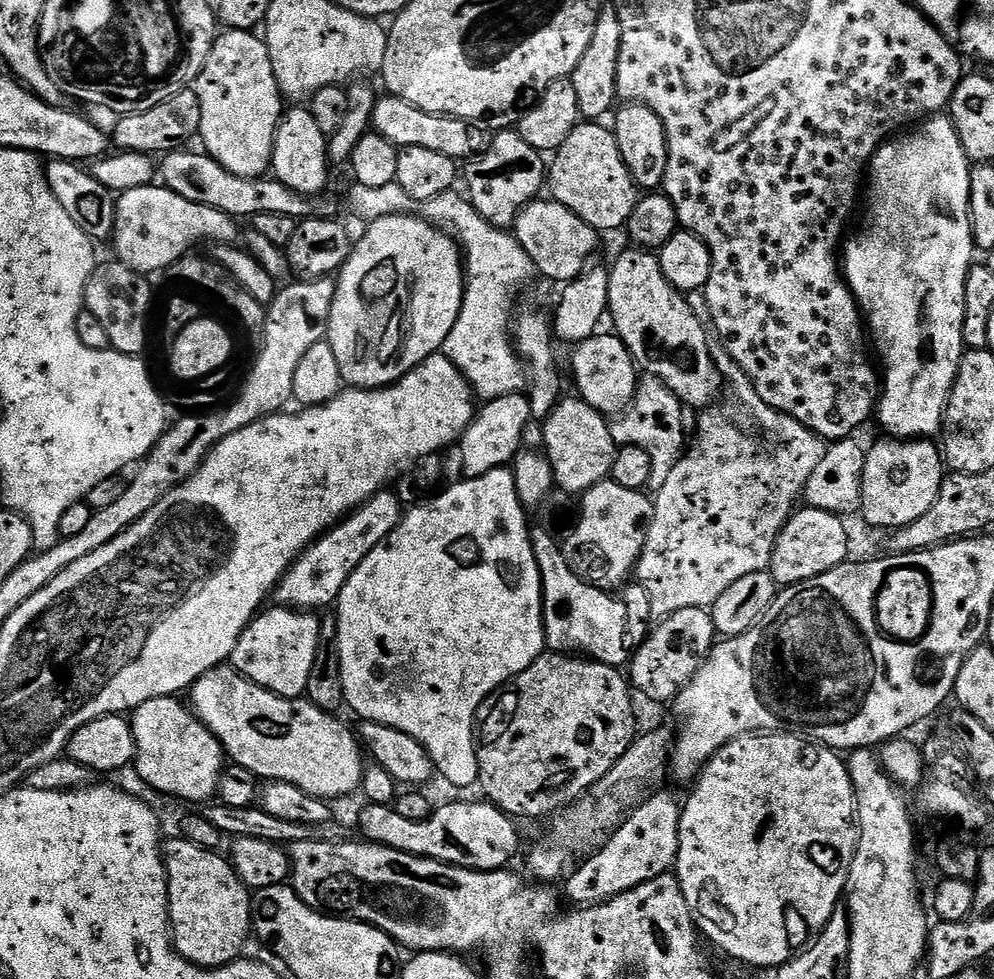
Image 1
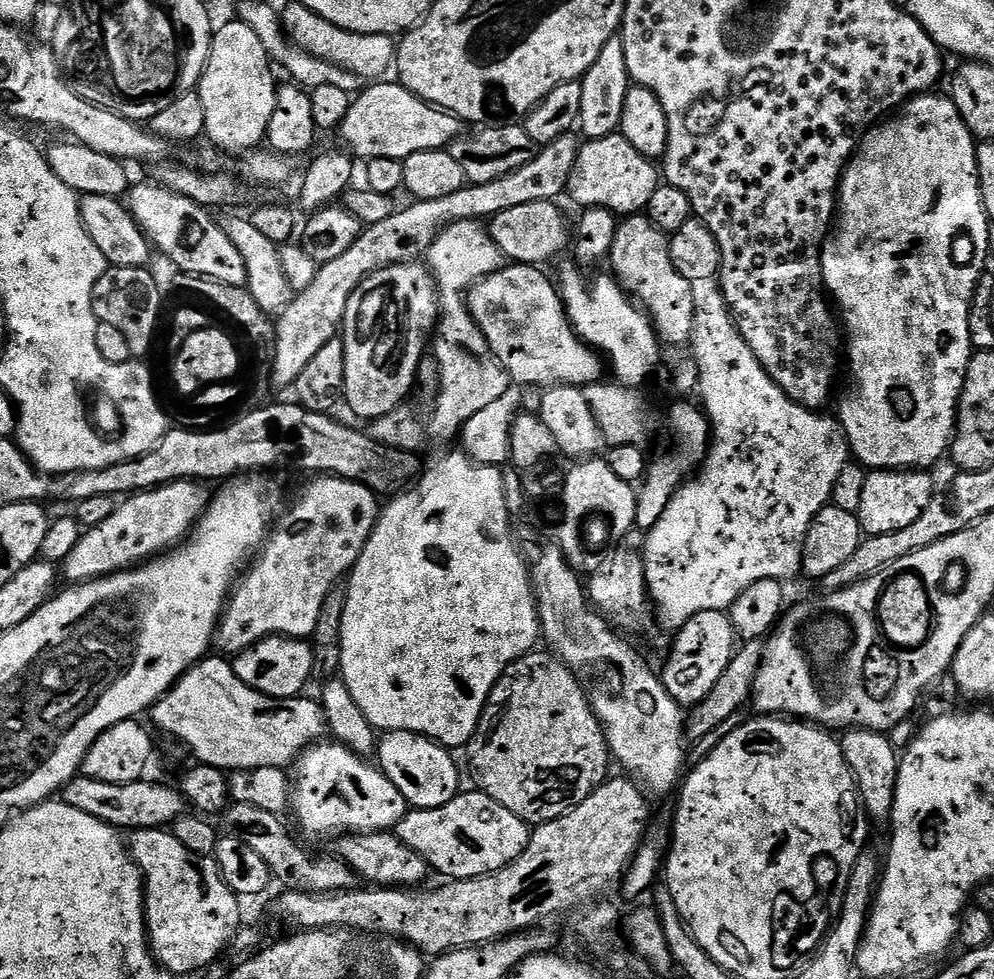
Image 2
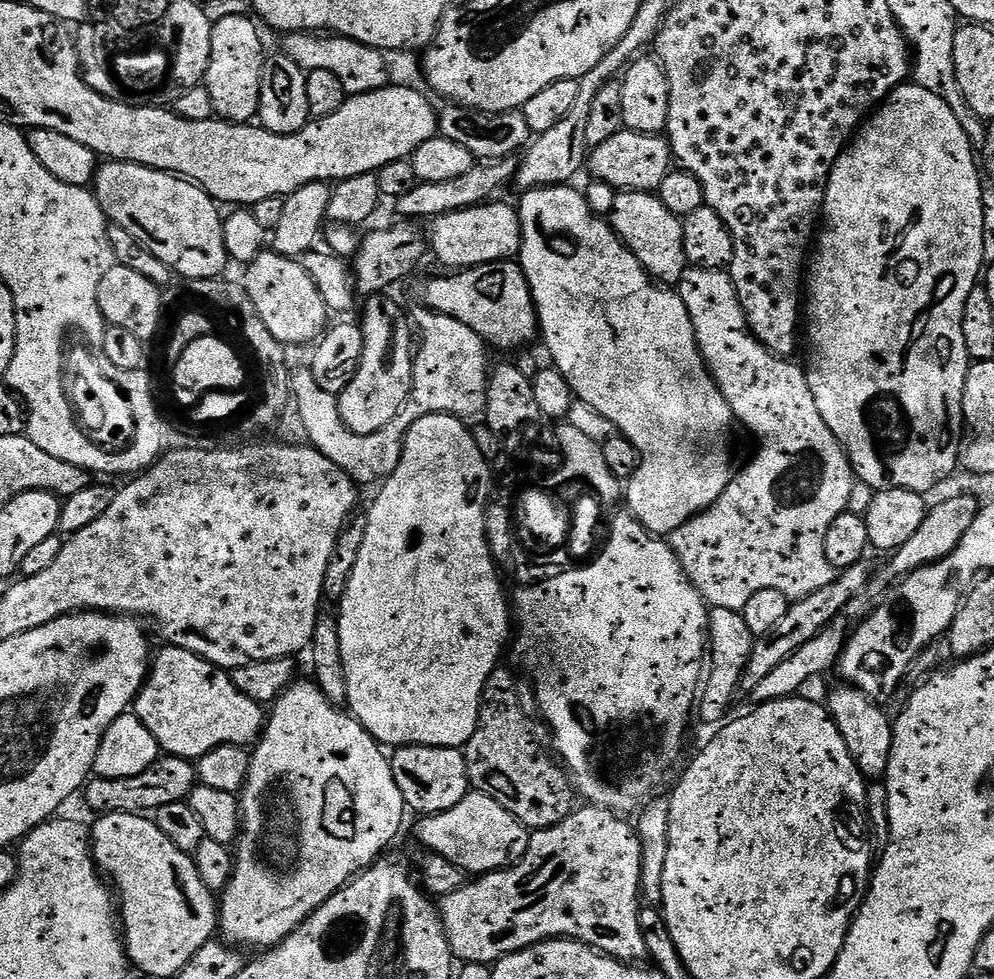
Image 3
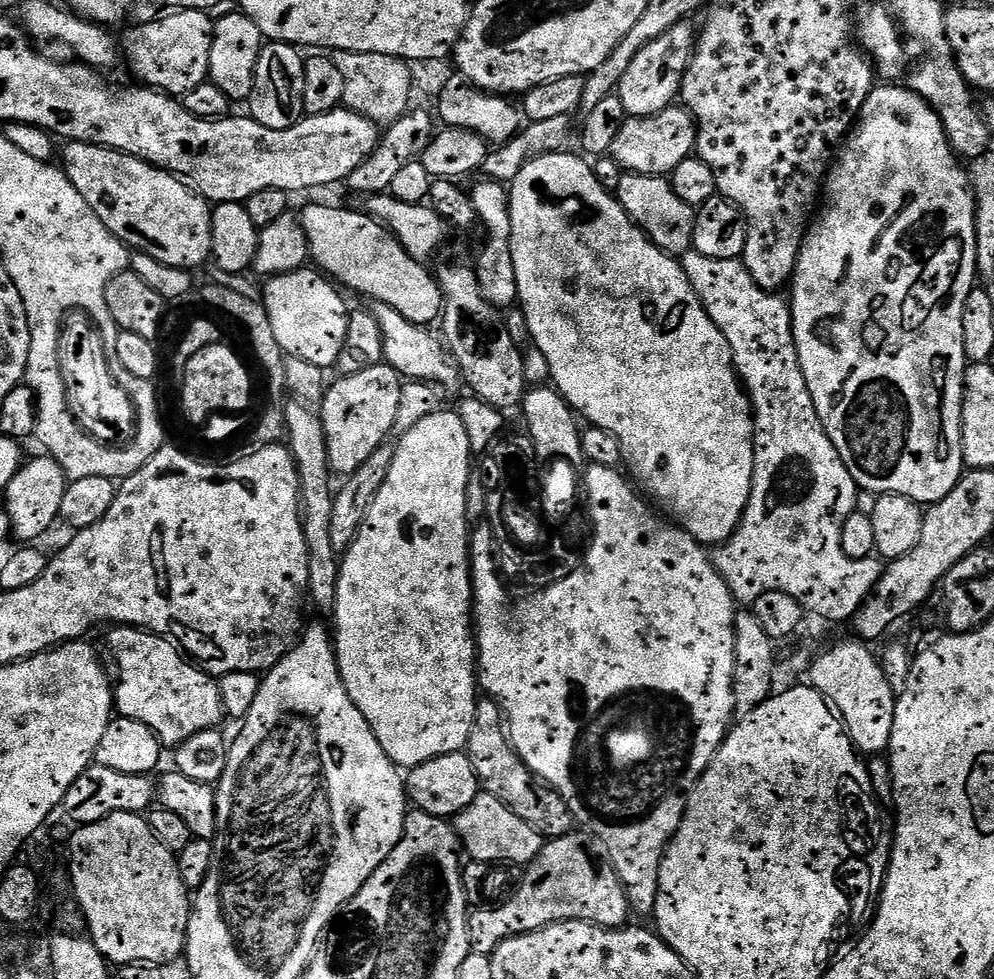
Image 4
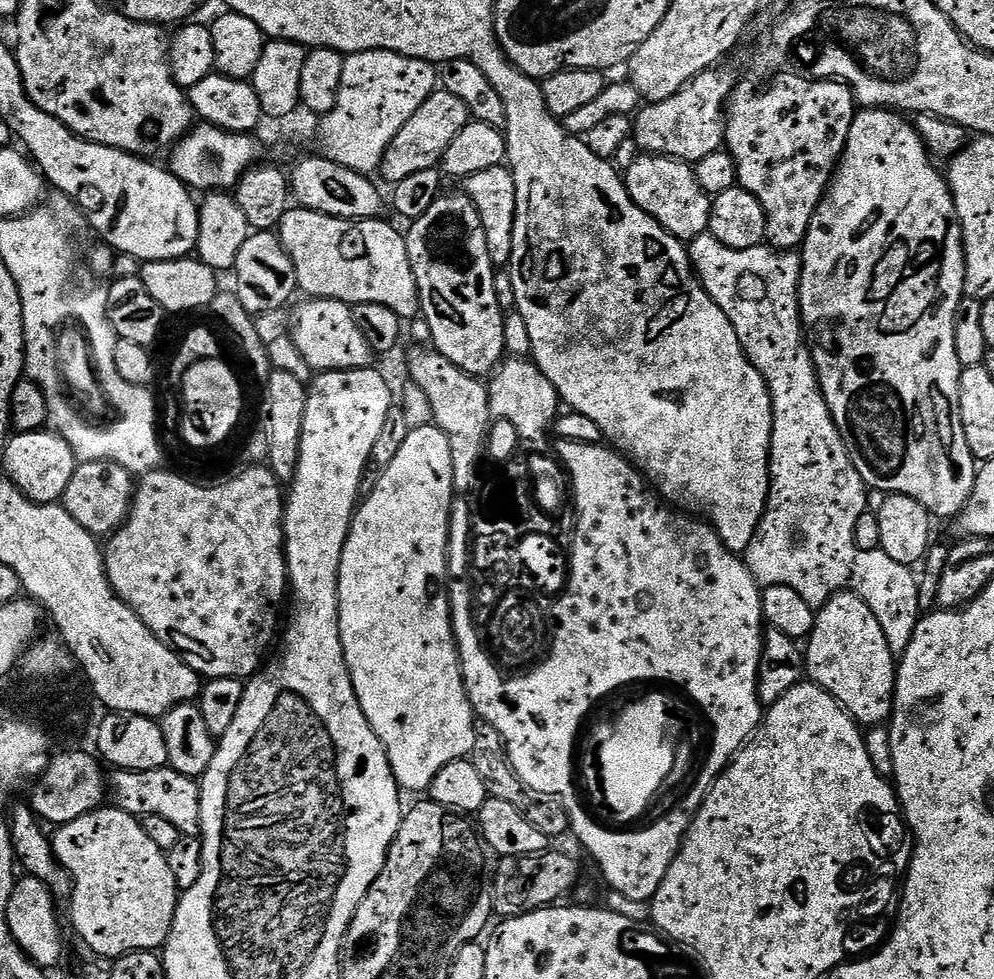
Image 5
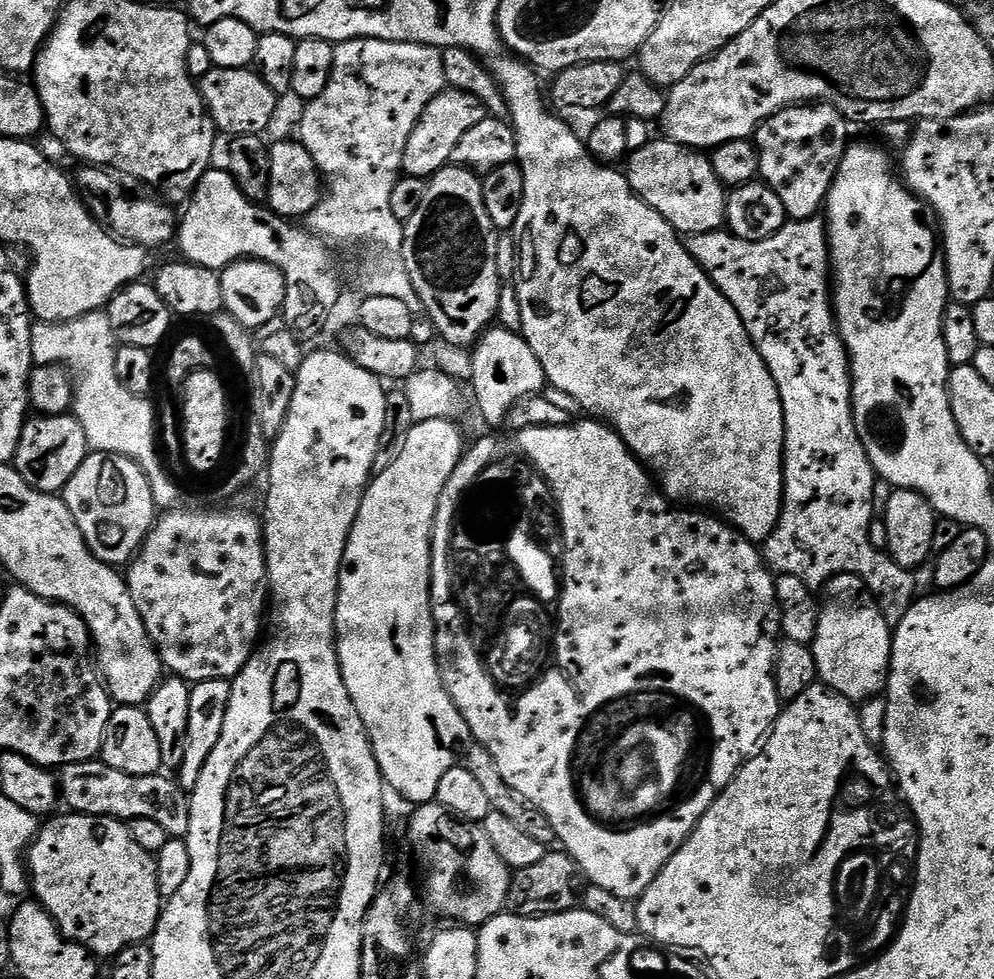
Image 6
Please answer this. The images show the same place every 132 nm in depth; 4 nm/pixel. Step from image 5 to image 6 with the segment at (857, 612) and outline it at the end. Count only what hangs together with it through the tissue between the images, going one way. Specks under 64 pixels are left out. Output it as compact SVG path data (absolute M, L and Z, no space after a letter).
M844 572L833 576L826 585L827 591L836 592L832 604L824 604L818 618L818 634L810 645L816 663L816 675L819 683L837 692L839 696L853 702L873 700L888 687L888 673L892 670L892 634L893 629L883 612L874 603L873 597L865 591L863 580Z

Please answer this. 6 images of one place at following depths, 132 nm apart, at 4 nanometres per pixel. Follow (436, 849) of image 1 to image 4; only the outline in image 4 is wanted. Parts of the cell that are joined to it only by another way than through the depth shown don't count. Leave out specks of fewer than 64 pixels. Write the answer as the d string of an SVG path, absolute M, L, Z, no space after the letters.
M481 791L480 795L460 811L455 817L454 827L460 836L460 842L465 853L468 852L473 861L484 866L496 866L499 860L509 860L512 864L527 866L532 859L544 849L546 840L538 829L530 826L530 822L522 822L514 810L507 808L501 800L490 793Z

